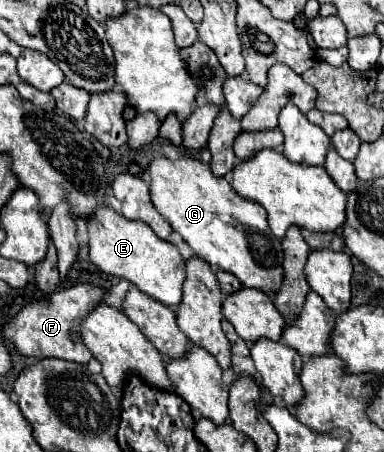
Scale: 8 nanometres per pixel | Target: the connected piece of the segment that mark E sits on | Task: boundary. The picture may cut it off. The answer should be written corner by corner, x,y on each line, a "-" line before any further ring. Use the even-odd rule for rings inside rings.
107,205
95,209
87,219
89,227
89,259
105,273
123,277
137,285
149,297
155,297
167,307
177,307
181,301
181,283
185,279
185,261
177,247
159,239
153,229
141,221
129,221

